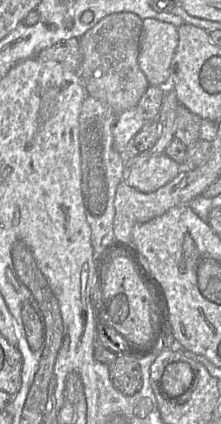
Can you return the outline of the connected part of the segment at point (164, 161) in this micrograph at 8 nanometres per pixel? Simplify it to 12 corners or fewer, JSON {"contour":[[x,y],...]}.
{"contour":[[165,153],[126,170],[125,182],[149,193],[182,166]]}

